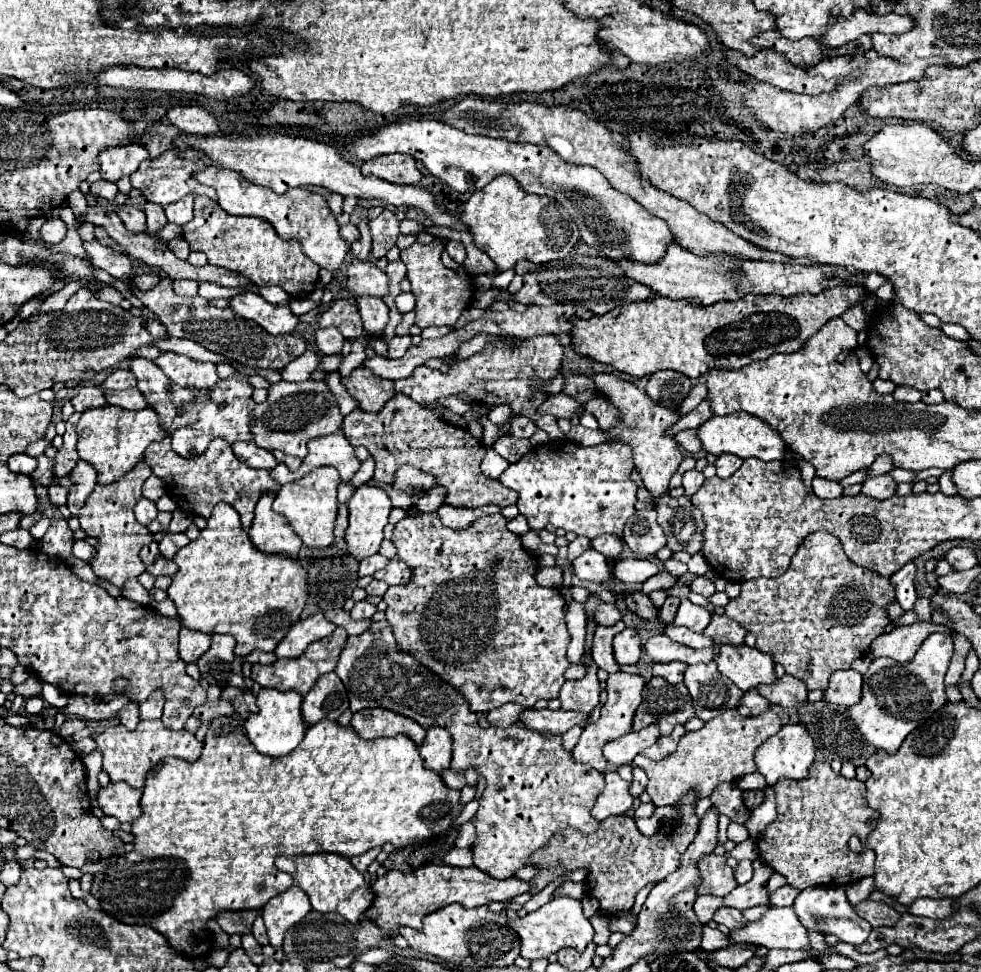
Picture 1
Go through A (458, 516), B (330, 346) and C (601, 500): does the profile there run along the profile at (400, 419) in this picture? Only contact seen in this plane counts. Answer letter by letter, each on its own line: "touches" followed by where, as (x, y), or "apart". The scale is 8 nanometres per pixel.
A: touches (456, 506)
B: apart
C: touches (510, 489)

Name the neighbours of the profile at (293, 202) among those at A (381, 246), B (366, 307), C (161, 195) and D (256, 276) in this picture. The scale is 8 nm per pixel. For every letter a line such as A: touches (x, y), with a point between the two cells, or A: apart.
A: apart
B: apart
C: touches (203, 183)
D: touches (274, 231)

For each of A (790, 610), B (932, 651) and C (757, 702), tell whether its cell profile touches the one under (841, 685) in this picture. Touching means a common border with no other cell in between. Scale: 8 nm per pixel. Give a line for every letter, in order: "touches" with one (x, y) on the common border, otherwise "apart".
A: touches (835, 671)
B: touches (861, 692)
C: apart

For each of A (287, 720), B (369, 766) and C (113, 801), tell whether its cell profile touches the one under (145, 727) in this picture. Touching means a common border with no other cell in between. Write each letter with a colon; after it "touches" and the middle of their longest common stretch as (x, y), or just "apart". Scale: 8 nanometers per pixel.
A: apart
B: touches (172, 756)
C: touches (127, 783)

